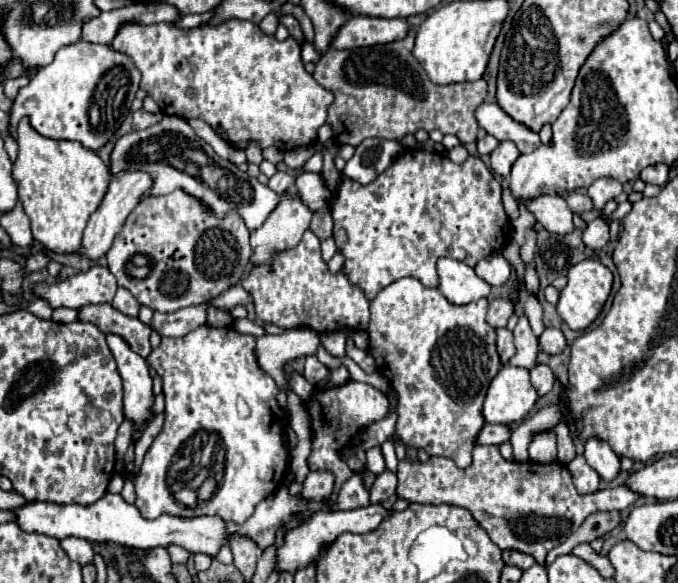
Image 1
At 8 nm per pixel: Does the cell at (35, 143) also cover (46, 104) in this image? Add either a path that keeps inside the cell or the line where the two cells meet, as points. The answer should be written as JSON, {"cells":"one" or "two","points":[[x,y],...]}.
{"cells":"two","points":[[16,137],[19,120],[28,116],[31,126],[39,134],[57,140],[80,142],[85,148],[97,151]]}

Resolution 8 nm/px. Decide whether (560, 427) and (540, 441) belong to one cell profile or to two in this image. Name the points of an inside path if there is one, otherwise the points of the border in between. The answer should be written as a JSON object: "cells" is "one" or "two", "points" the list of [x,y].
{"cells":"two","points":[[554,430],[557,439],[558,461]]}

